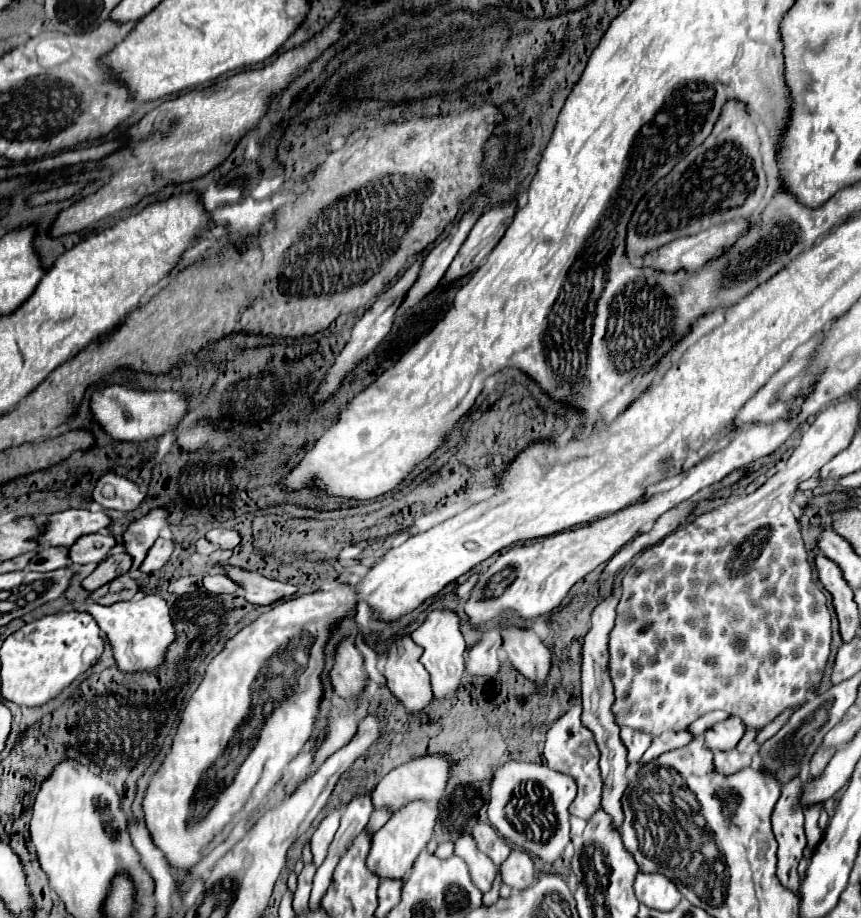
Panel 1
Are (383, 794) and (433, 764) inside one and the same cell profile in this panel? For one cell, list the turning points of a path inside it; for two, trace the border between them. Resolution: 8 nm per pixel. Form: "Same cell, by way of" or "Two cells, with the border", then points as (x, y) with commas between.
Same cell, by way of (411, 781)

